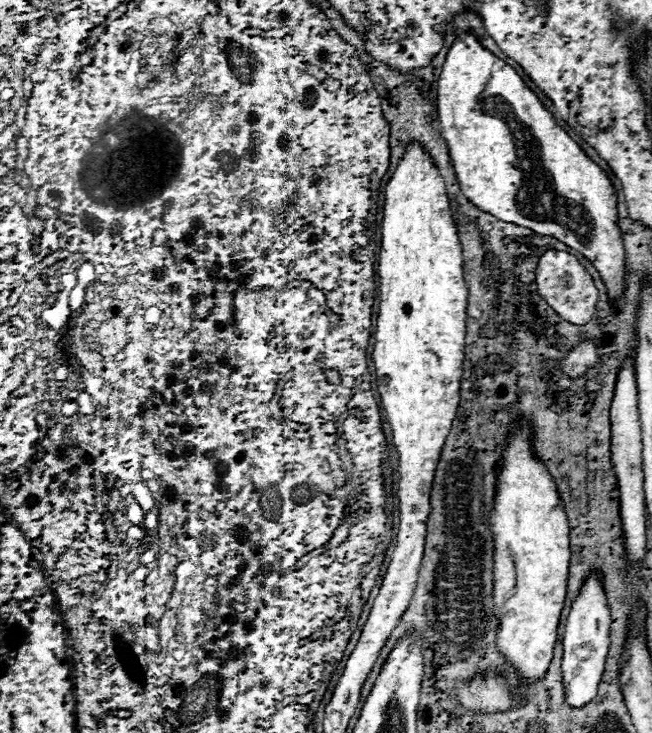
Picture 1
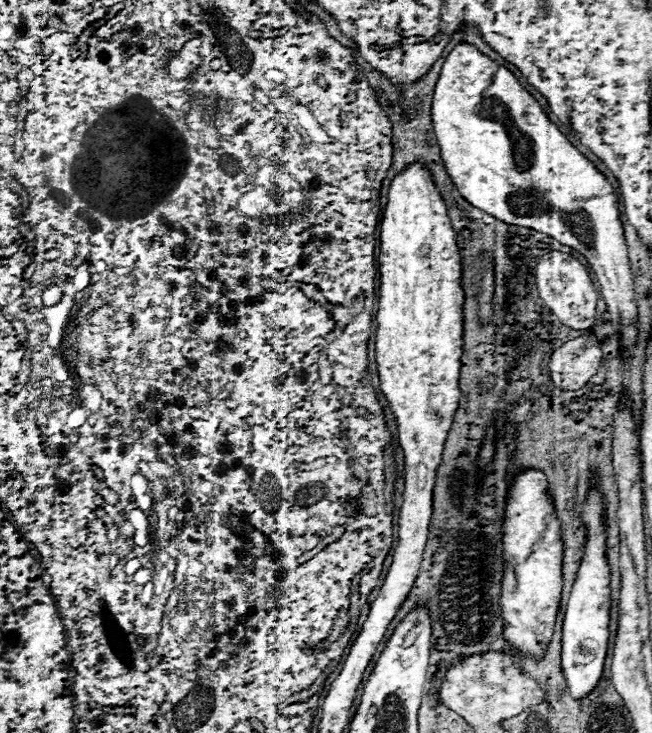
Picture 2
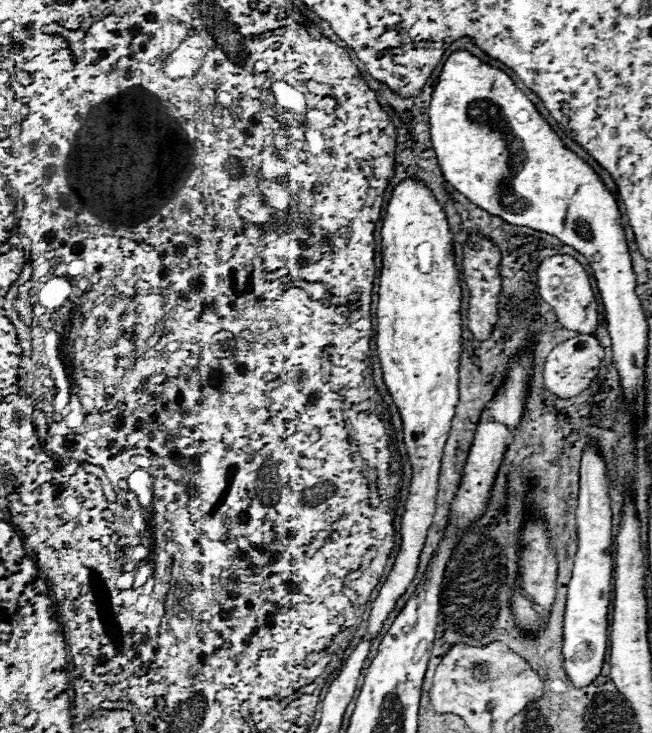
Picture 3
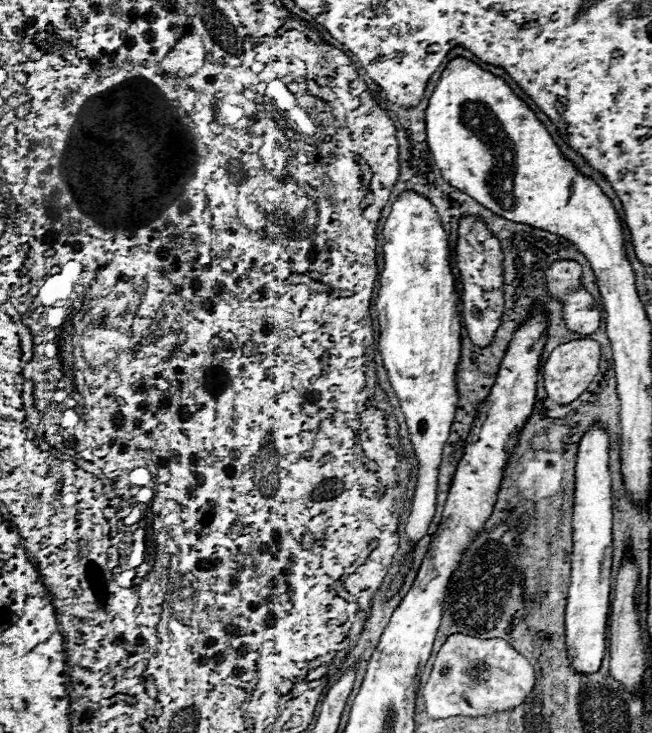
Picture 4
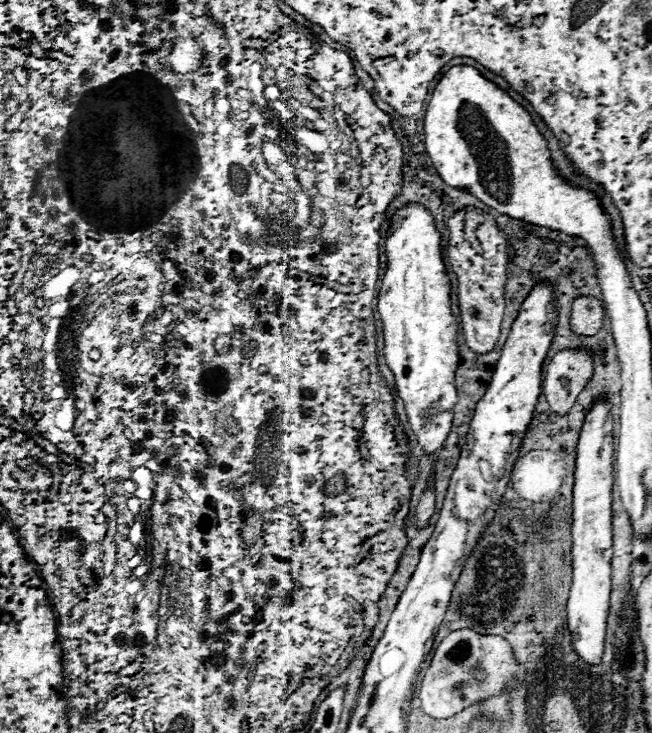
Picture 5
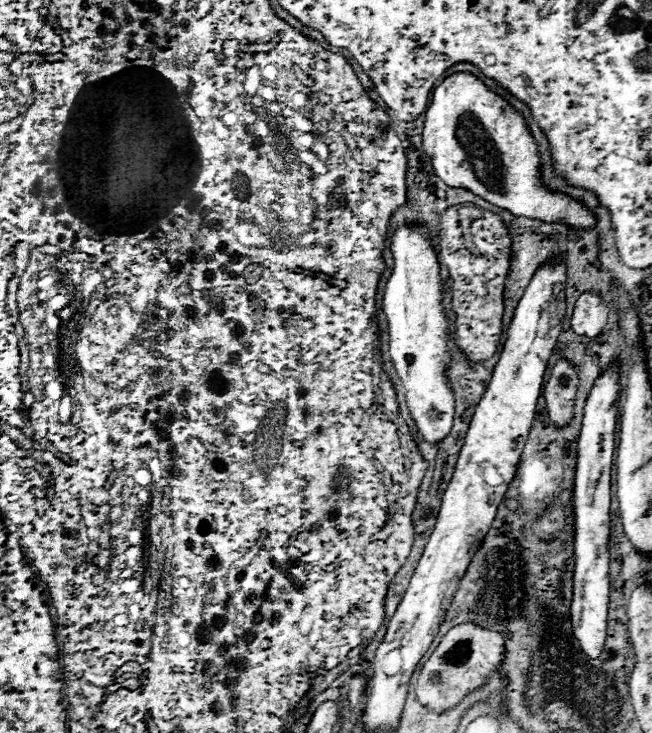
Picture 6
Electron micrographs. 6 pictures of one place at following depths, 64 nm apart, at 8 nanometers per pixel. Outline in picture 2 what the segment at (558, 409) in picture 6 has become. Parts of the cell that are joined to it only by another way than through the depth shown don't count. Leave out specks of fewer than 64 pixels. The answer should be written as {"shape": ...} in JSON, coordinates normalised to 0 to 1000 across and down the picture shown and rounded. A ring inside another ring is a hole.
{"shape":[[[911,456],[865,467],[844,486],[844,516],[856,532],[890,532],[914,510],[923,494],[923,475]]]}

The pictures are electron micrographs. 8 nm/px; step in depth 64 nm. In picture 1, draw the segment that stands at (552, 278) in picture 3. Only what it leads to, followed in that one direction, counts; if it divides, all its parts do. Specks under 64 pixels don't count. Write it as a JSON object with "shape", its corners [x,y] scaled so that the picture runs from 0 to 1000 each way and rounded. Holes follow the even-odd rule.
{"shape":[[[840,341],[837,347],[828,349],[828,357],[822,363],[822,385],[825,385],[825,401],[850,420],[850,426],[859,434],[883,445],[905,439],[908,428],[914,426],[917,396],[908,385],[908,377],[899,371],[899,366],[883,349],[859,341]]]}

